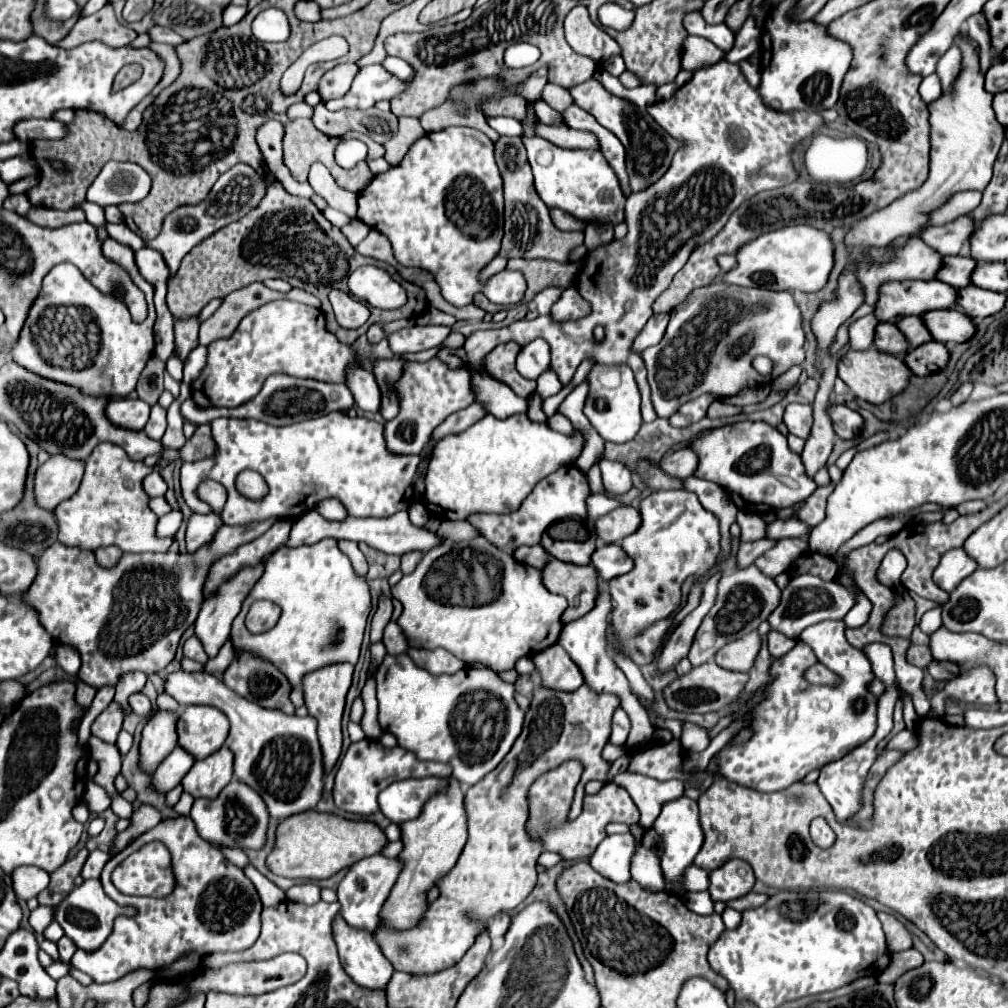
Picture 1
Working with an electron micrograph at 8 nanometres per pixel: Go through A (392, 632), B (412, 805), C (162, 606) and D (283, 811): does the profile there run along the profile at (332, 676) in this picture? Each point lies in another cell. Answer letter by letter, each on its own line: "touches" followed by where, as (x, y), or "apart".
A: apart
B: apart
C: apart
D: touches (319, 741)

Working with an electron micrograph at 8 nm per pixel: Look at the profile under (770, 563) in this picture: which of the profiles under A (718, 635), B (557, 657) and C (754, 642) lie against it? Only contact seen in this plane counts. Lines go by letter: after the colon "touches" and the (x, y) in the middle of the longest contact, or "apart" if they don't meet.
A: touches (766, 574)
B: apart
C: apart

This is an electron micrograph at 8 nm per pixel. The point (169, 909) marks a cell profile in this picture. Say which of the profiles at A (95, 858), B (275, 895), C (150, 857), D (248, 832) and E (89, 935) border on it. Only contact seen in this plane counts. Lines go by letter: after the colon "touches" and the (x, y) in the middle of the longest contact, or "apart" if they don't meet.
A: touches (103, 866)
B: touches (254, 888)
C: touches (146, 895)
D: touches (200, 836)
E: touches (114, 919)

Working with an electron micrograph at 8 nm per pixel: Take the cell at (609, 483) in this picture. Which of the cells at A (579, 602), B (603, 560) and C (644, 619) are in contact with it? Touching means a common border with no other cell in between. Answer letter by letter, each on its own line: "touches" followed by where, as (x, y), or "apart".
A: apart
B: apart
C: apart

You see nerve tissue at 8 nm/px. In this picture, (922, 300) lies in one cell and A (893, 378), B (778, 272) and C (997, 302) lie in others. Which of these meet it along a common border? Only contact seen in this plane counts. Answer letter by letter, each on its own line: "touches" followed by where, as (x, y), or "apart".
A: apart
B: apart
C: touches (957, 299)

